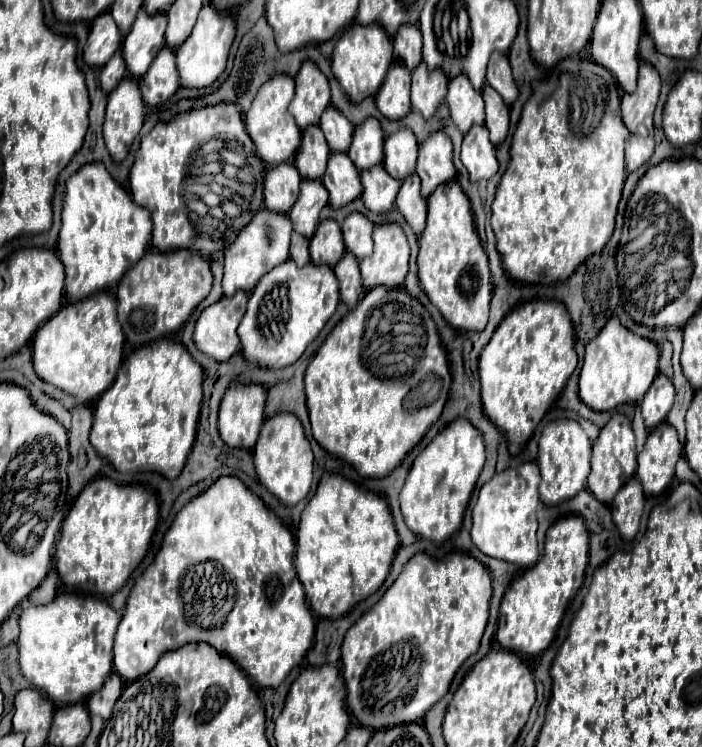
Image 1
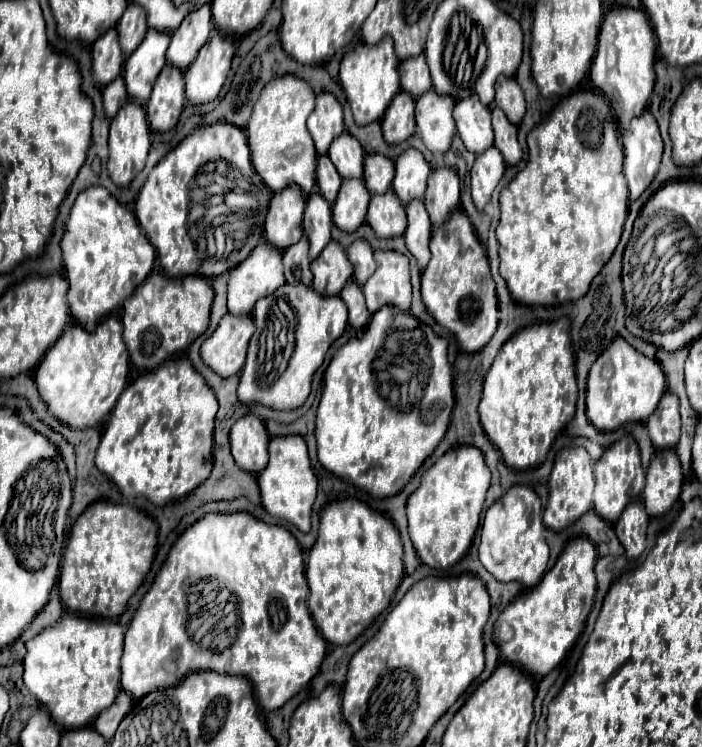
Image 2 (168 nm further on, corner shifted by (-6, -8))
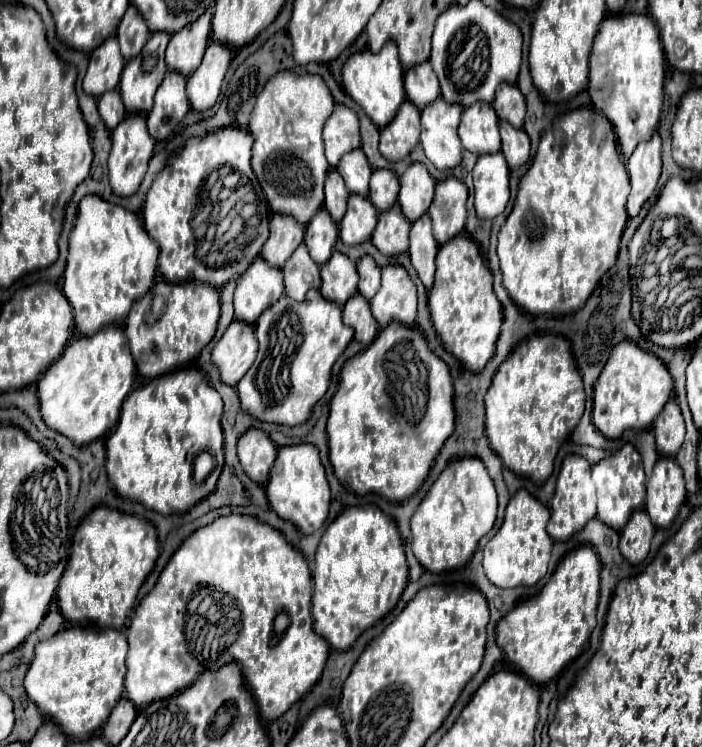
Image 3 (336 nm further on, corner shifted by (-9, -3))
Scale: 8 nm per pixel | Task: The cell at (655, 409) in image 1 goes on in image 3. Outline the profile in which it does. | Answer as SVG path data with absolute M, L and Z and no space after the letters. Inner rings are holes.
M668 400L662 414L656 418L654 426L654 438L656 448L662 456L674 456L678 454L682 442L684 442L684 418L680 414L680 408L676 400Z

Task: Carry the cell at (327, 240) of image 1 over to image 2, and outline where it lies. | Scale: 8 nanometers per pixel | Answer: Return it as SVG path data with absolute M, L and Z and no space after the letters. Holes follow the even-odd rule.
M331 241L321 251L321 255L311 263L311 271L315 275L313 289L321 295L339 295L343 285L353 277L353 265L339 241Z

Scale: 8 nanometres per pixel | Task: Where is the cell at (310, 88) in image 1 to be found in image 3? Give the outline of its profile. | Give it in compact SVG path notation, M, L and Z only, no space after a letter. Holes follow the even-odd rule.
M338 104L324 126L324 142L326 158L332 168L338 166L344 154L360 148L360 122L356 112Z

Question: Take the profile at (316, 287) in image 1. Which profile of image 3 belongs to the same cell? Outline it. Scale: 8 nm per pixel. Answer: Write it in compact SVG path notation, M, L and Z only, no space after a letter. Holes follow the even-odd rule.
M308 290L302 302L282 296L258 320L256 338L260 342L258 358L236 386L242 410L260 422L286 426L304 424L330 386L334 362L354 338L354 330L342 322L342 308L326 302L318 290ZM298 326L302 332L300 348Z

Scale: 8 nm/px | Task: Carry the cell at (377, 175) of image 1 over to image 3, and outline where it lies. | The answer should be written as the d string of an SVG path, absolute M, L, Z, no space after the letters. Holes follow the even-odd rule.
M392 206L388 212L378 216L376 230L372 234L372 244L384 256L400 256L408 252L408 232L410 222L400 212L400 206Z

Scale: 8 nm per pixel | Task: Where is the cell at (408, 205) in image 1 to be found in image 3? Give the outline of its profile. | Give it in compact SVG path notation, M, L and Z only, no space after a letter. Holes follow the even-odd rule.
M424 214L420 220L416 220L412 224L408 254L410 254L412 266L418 272L418 278L422 280L426 290L430 290L434 284L436 252L438 252L438 242L432 236L432 222L430 222L430 216Z

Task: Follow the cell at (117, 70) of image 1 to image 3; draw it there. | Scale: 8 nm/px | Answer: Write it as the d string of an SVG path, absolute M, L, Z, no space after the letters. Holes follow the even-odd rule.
M110 90L110 94L104 94L98 100L98 112L100 112L100 118L104 120L106 128L114 130L114 126L118 126L118 122L122 122L122 118L126 116L120 92L118 90Z

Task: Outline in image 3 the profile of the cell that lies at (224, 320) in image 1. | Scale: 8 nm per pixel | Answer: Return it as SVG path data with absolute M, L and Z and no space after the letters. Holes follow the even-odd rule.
M234 320L212 350L212 362L220 370L220 378L228 386L236 386L254 364L258 340L254 328Z

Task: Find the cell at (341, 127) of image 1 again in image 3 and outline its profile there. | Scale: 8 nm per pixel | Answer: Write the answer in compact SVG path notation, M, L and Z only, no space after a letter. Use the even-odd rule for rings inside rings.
M352 150L352 152L344 154L344 158L340 160L340 166L338 166L338 172L344 178L350 194L368 196L368 188L370 188L368 184L370 184L372 168L368 166L362 150Z

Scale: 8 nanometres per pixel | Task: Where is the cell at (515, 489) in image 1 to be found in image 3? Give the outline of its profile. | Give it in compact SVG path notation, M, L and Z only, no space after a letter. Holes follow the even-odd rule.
M518 490L506 508L504 524L494 534L492 540L484 546L484 574L486 578L498 586L498 588L516 588L516 586L536 586L540 578L544 578L550 550L552 550L552 538L546 534L546 522L550 518L550 510L542 506L534 496L530 496L526 490Z

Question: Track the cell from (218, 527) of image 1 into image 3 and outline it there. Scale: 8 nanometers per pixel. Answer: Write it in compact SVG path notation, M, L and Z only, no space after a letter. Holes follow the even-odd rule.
M228 514L228 516L220 516L218 520L214 520L212 524L196 530L192 536L188 536L184 540L184 544L174 552L174 556L170 558L168 566L162 570L156 586L144 596L144 600L140 602L140 606L134 610L132 622L128 626L128 658L126 658L126 698L130 698L130 702L134 702L134 706L148 706L150 702L158 700L158 698L170 698L178 692L182 692L186 686L192 686L198 676L206 670L218 670L222 666L226 666L228 662L238 662L242 666L242 674L244 674L244 684L248 686L248 690L252 692L256 704L258 704L258 712L266 722L272 722L276 718L280 718L284 712L288 712L288 708L298 702L306 692L312 690L312 686L318 682L322 668L326 664L330 646L328 642L318 636L312 630L312 614L310 614L310 598L312 598L312 576L310 576L310 568L308 562L304 560L304 556L292 548L286 538L282 536L282 532L274 530L272 526L260 522L254 516L246 516L246 514Z

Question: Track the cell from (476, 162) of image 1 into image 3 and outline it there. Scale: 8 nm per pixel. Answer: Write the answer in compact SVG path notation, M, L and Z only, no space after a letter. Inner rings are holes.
M480 154L474 166L474 192L476 192L476 214L480 218L496 218L504 212L510 200L508 186L508 164L504 156L498 154Z

